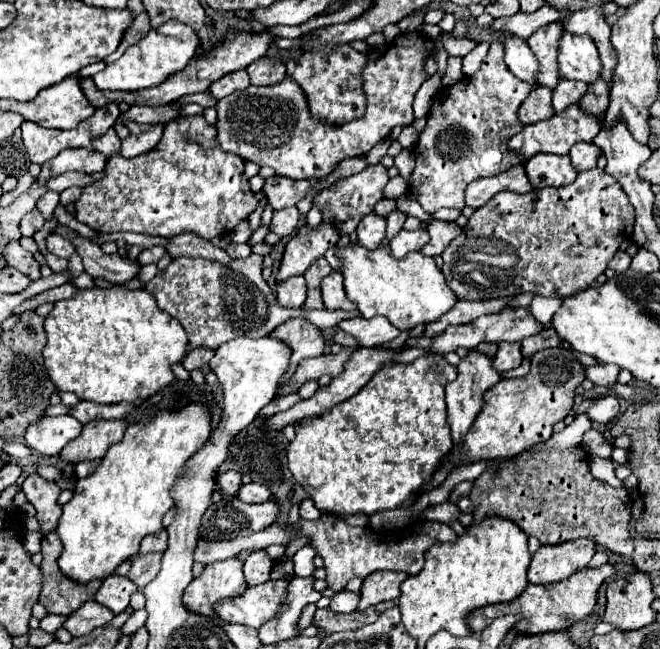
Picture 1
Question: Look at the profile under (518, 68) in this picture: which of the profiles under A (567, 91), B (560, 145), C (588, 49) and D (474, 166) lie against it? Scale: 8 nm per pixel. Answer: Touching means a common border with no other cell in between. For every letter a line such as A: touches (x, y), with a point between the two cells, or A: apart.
A: apart
B: apart
C: apart
D: touches (510, 70)

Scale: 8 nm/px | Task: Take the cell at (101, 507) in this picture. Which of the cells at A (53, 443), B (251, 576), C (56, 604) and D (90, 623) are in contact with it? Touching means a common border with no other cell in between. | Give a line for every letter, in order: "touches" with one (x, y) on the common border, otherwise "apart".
A: apart
B: apart
C: touches (63, 572)
D: apart

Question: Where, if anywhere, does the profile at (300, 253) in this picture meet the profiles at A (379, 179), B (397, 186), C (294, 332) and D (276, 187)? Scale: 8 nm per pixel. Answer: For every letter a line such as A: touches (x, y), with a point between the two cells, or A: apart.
A: touches (333, 224)
B: apart
C: apart
D: apart

